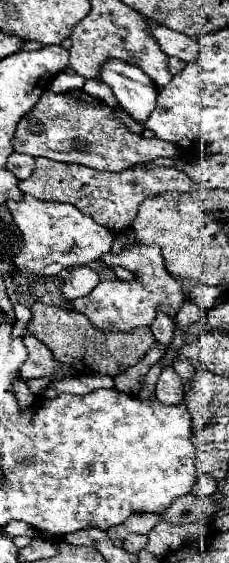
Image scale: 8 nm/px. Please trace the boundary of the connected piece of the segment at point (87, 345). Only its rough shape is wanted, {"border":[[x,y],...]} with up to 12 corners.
{"border":[[36,302],[30,330],[78,376],[116,376],[155,343],[150,326],[100,330]]}

